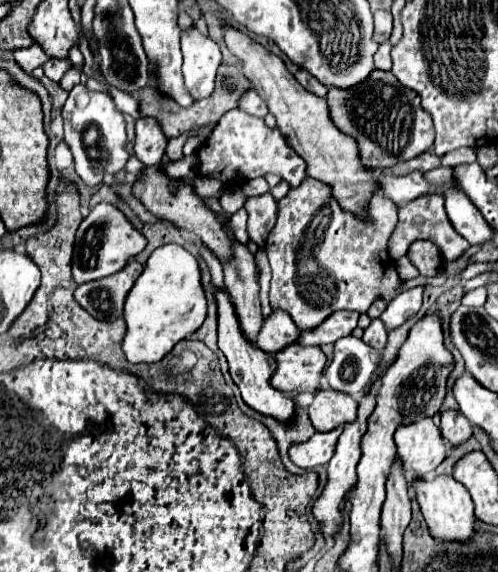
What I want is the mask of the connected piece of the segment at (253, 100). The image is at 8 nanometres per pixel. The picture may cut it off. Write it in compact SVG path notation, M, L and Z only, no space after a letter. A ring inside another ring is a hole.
M249 89L249 91L245 91L245 95L241 95L239 109L241 111L247 111L251 115L257 115L257 117L265 117L269 113L267 111L267 105L263 103L263 99L257 95L255 89Z

